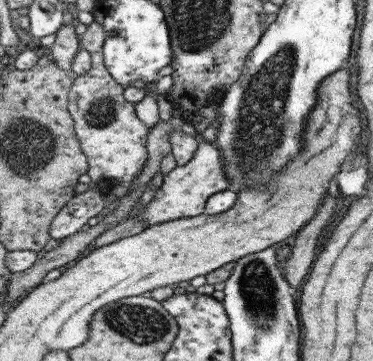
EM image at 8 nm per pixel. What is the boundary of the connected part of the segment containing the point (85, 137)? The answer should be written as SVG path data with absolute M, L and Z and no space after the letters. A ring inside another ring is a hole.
M92 22L87 26L85 32L78 36L80 48L90 54L91 66L85 74L74 78L68 92L68 105L66 109L73 119L74 134L79 142L81 153L86 157L86 174L90 178L90 181L87 184L87 192L73 196L73 199L69 200L63 208L59 209L59 212L51 220L48 233L49 238L53 238L53 240L59 240L59 238L64 239L75 234L91 216L97 216L105 208L115 207L115 202L117 204L123 196L129 196L132 180L141 172L141 168L143 168L143 164L147 160L145 144L148 129L135 116L134 104L124 99L122 95L124 88L120 84L117 84L117 81L113 80L113 77L105 68L102 59L104 36L111 36L113 38L113 36L117 36L117 32L113 32L113 30L101 30L101 27L96 22Z

